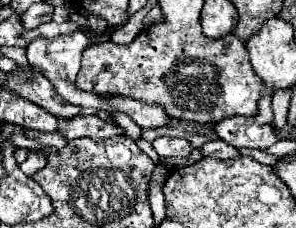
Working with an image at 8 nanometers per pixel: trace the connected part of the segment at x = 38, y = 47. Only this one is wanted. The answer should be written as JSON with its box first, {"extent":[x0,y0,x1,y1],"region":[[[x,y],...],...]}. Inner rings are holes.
{"extent":[27,32,141,142],"region":[[[75,32],[75,34],[71,34],[71,36],[59,36],[59,38],[55,38],[55,40],[31,40],[31,44],[27,46],[27,60],[29,60],[29,64],[31,66],[37,66],[41,72],[43,72],[43,76],[47,76],[53,84],[55,84],[55,90],[57,90],[57,94],[63,98],[63,100],[67,100],[69,104],[75,104],[75,106],[81,106],[81,108],[97,108],[97,110],[105,110],[105,112],[111,113],[119,126],[125,129],[125,133],[130,138],[136,142],[139,138],[141,138],[141,128],[128,116],[124,115],[111,107],[105,100],[101,100],[99,96],[95,96],[95,94],[87,94],[87,92],[81,92],[81,90],[77,90],[75,88],[75,76],[77,76],[77,72],[79,72],[79,62],[81,62],[81,54],[83,54],[83,50],[89,46],[89,44],[93,44],[91,42],[91,38],[85,34],[85,32]]]}

